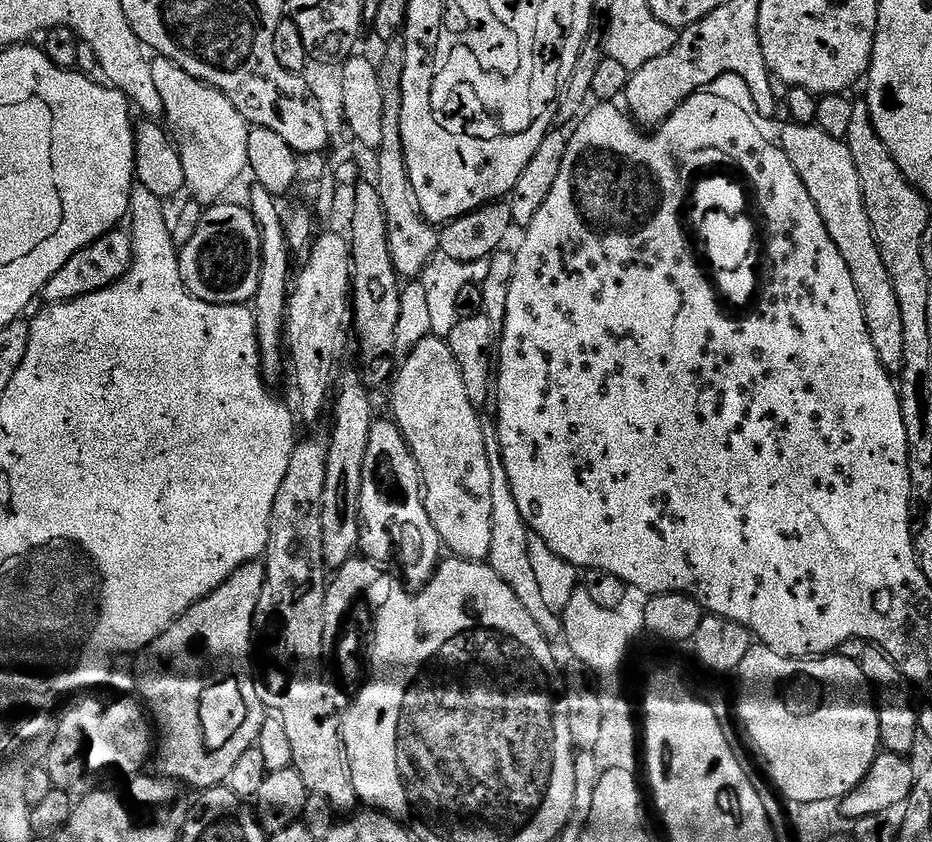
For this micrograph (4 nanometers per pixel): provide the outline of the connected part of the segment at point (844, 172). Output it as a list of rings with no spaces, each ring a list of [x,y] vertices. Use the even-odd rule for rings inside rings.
[[[785,124],[782,132],[778,136],[780,147],[786,158],[790,158],[806,190],[810,190],[810,198],[814,198],[814,206],[818,206],[818,214],[822,214],[822,222],[834,246],[838,246],[842,258],[846,258],[846,266],[850,266],[850,278],[854,278],[858,298],[864,307],[866,326],[870,330],[874,348],[882,358],[882,366],[888,372],[903,373],[906,346],[902,331],[902,309],[898,306],[894,282],[890,282],[886,262],[882,262],[872,223],[866,214],[864,191],[847,143],[830,138],[830,134],[810,124]]]

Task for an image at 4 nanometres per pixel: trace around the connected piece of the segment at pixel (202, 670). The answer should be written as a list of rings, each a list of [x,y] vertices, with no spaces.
[[[239,575],[231,576],[205,600],[182,613],[154,643],[143,649],[139,657],[136,688],[158,729],[159,771],[181,785],[189,784],[199,790],[214,788],[227,781],[230,770],[234,770],[234,762],[238,762],[246,750],[257,747],[266,715],[262,698],[258,698],[253,660],[258,592],[255,587],[248,588],[247,582],[240,579]]]

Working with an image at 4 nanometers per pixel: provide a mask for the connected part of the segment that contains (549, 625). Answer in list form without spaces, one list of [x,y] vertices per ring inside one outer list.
[[[481,419],[482,438],[486,442],[486,458],[490,462],[490,502],[494,505],[494,526],[490,532],[490,554],[487,563],[493,570],[518,594],[518,602],[530,610],[530,618],[538,622],[540,629],[544,631],[549,641],[559,641],[562,636],[561,617],[542,598],[541,587],[534,578],[534,569],[530,566],[530,553],[527,549],[527,536],[530,531],[528,523],[522,518],[522,510],[518,510],[518,501],[514,499],[514,490],[510,490],[510,478],[506,474],[506,466],[502,458],[502,446],[500,445],[500,429],[495,419]]]

